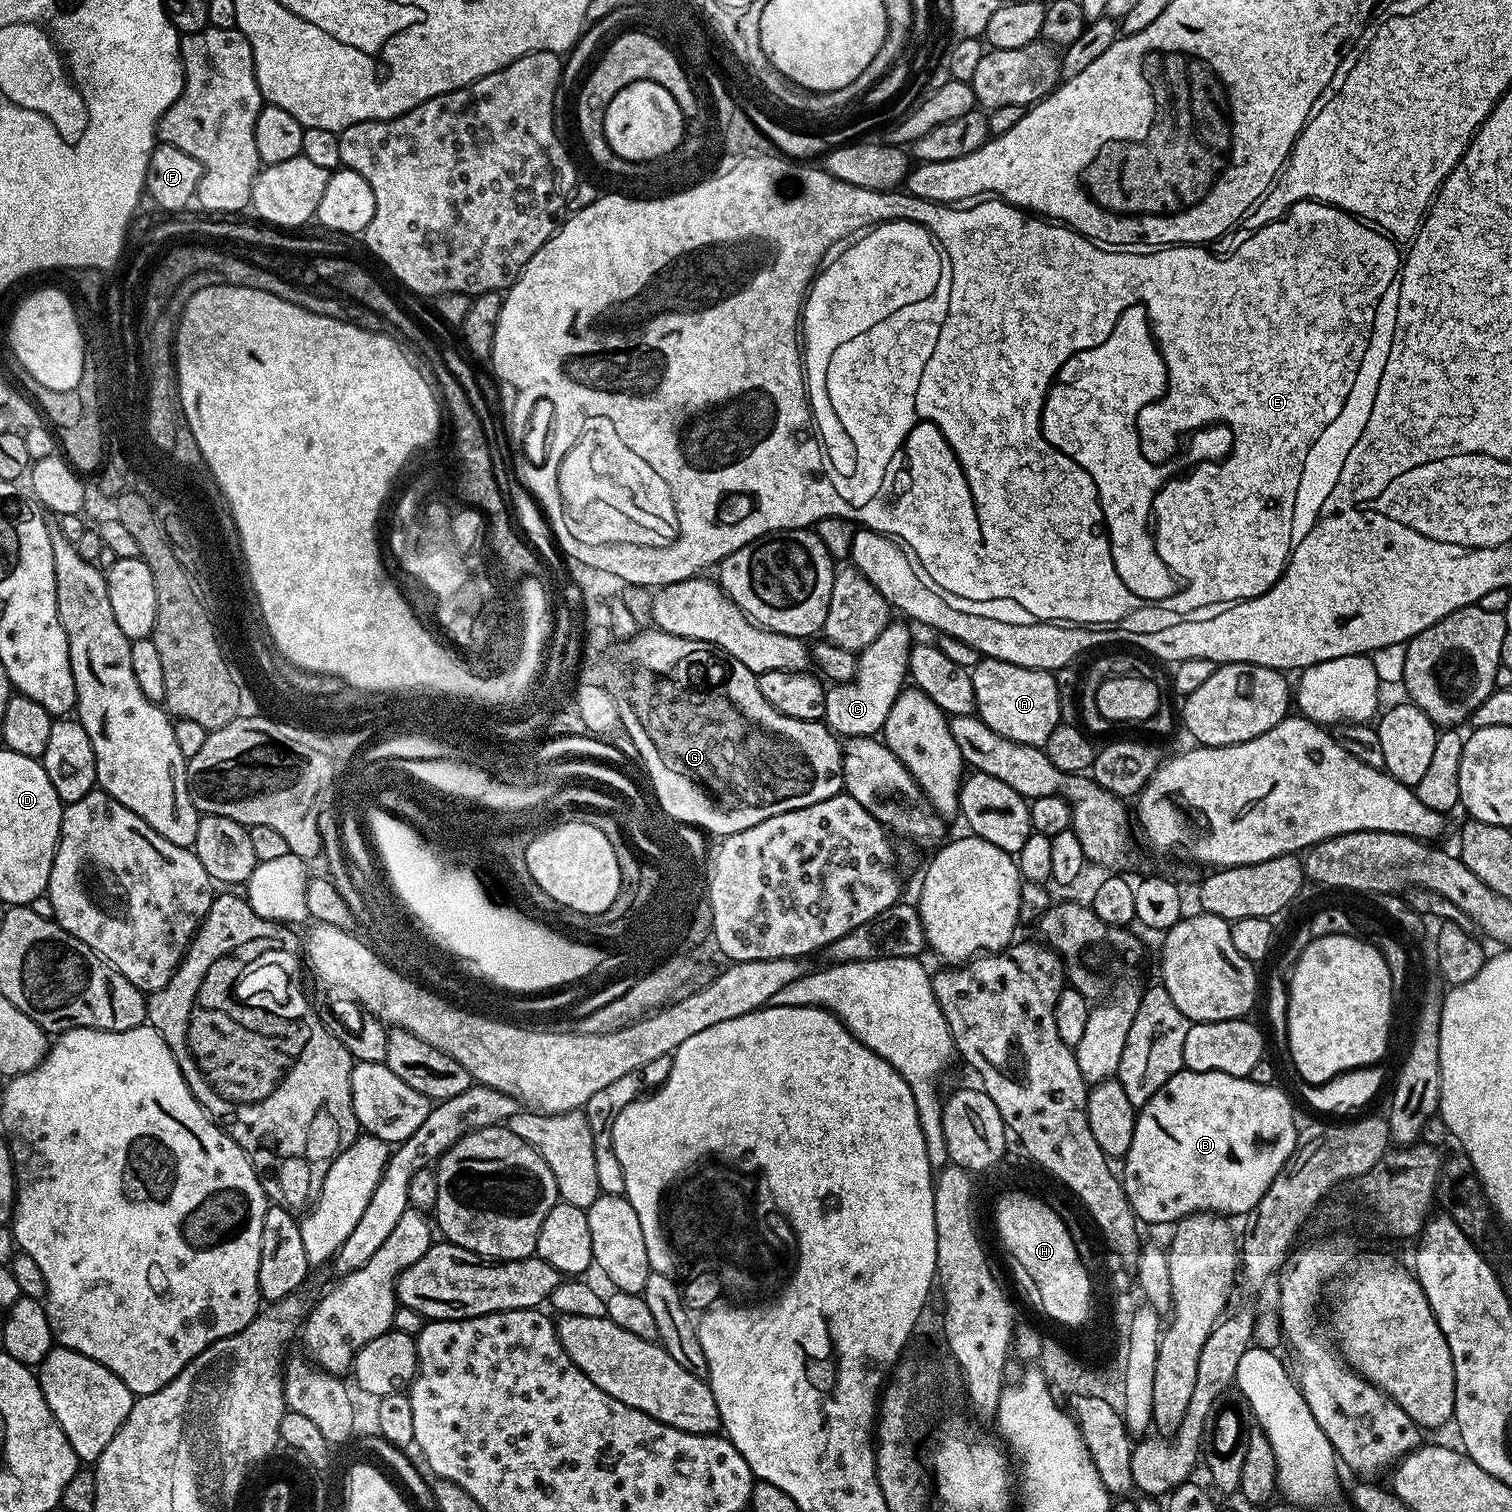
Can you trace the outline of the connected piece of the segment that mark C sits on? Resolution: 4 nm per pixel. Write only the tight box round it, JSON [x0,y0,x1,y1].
[823,623,914,737]

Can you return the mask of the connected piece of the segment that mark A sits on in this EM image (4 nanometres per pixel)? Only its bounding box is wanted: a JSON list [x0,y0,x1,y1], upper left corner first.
[971,659,1060,746]

